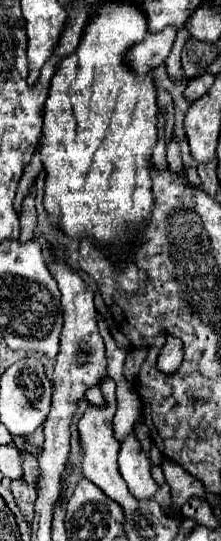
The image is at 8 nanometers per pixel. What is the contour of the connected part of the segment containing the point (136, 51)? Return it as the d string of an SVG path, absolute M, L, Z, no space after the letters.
M165 28L163 32L149 34L145 42L135 44L135 48L131 48L129 64L135 68L135 72L141 74L147 72L149 68L157 68L169 56L175 38L177 38L177 28Z

